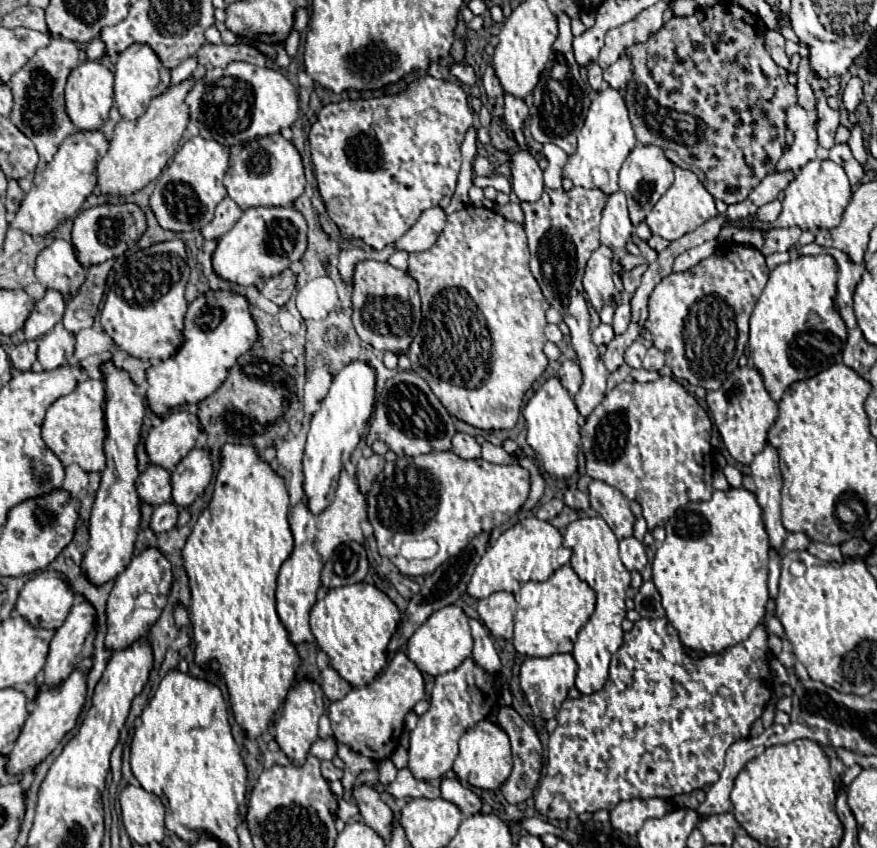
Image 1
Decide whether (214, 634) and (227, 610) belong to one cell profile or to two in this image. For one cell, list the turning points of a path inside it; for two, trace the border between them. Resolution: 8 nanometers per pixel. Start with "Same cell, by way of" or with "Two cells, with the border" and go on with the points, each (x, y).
Same cell, by way of (217, 618)

